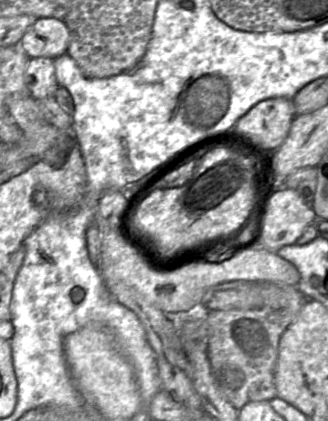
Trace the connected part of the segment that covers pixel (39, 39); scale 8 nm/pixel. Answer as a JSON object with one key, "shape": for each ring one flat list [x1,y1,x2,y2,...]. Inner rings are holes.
{"shape":[[37,18,20,41,25,54,30,58,56,59,67,53,70,32,66,24,56,18]]}

